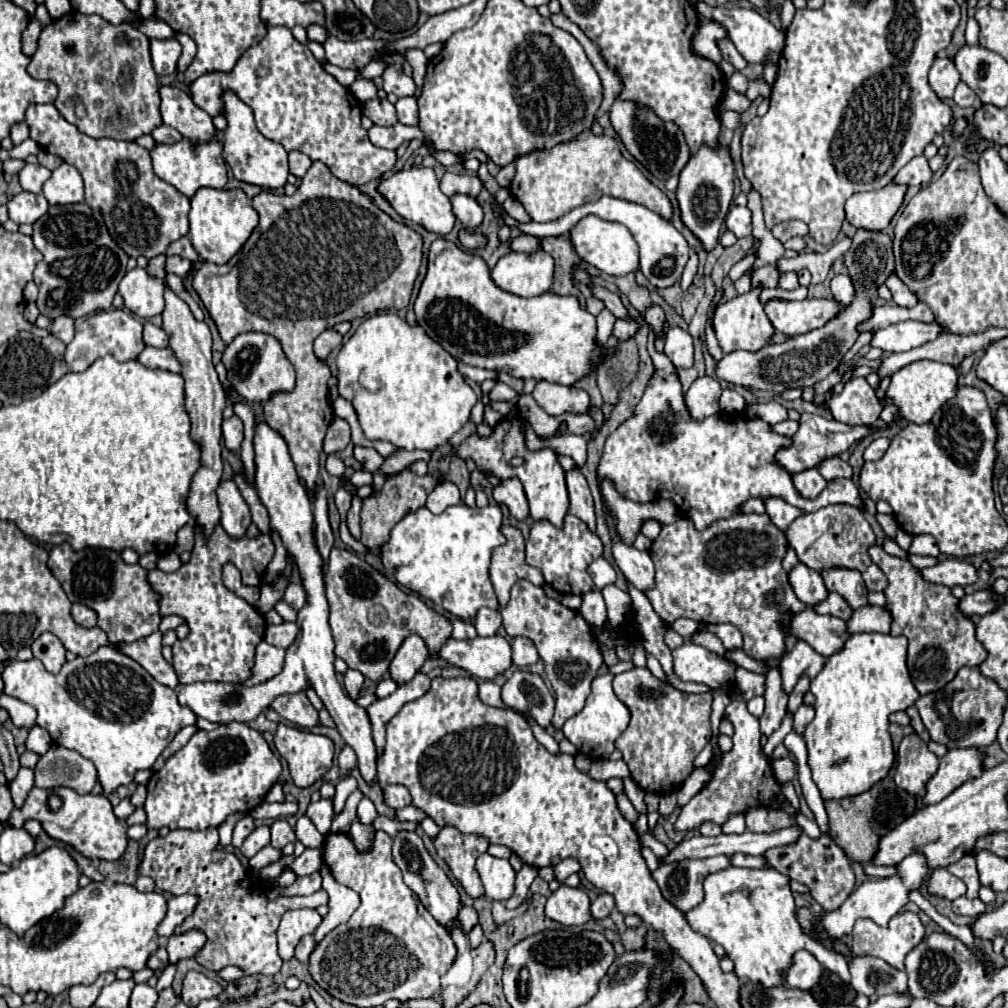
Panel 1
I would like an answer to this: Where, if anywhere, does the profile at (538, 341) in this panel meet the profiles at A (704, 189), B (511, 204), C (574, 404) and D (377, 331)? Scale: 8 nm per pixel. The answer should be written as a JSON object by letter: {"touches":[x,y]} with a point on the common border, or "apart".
{"A":"apart","B":"apart","C":{"touches":[556,383]},"D":{"touches":[437,342]}}

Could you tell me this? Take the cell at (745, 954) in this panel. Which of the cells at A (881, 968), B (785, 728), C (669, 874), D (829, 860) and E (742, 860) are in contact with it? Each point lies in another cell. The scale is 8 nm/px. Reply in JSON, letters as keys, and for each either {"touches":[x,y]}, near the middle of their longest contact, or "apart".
{"A":{"touches":[849,972]},"B":"apart","C":{"touches":[703,887]},"D":{"touches":[779,872]},"E":{"touches":[746,867]}}

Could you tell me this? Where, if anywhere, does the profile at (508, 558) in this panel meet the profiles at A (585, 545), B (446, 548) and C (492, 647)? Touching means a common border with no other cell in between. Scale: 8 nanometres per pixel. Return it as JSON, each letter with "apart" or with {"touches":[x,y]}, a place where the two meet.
{"A":{"touches":[532,566]},"B":{"touches":[489,564]},"C":"apart"}

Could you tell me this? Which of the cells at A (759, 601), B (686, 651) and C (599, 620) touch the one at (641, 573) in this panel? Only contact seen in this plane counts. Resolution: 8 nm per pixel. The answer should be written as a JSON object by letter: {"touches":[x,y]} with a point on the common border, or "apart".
{"A":{"touches":[654,571]},"B":"apart","C":"apart"}

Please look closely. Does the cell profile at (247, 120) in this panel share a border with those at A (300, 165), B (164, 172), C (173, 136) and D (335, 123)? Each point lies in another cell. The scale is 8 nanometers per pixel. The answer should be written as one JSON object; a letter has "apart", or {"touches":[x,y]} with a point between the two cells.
{"A":{"touches":[288,164]},"B":{"touches":[223,155]},"C":"apart","D":{"touches":[253,117]}}

